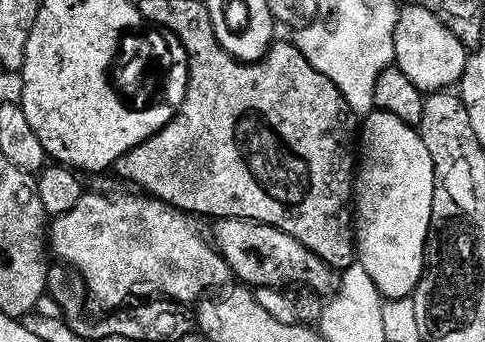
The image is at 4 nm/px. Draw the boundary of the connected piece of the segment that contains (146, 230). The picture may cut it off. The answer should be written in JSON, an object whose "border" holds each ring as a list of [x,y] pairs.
{"border":[[[91,193],[84,194],[81,201],[77,201],[77,209],[69,209],[69,213],[58,216],[50,224],[49,227],[49,247],[55,255],[60,264],[72,267],[78,275],[83,279],[83,283],[88,289],[90,298],[95,299],[99,303],[104,303],[105,306],[111,307],[107,309],[119,309],[124,306],[123,303],[130,295],[147,295],[143,297],[162,297],[164,299],[170,299],[180,305],[191,305],[196,301],[202,300],[204,296],[211,291],[214,287],[226,288],[227,282],[232,282],[233,274],[231,267],[224,259],[221,258],[218,251],[215,250],[214,246],[206,238],[203,239],[199,236],[199,231],[194,227],[192,220],[188,218],[186,214],[180,213],[173,207],[167,206],[165,203],[160,203],[158,199],[152,199],[150,197],[140,197],[138,194],[135,195],[119,195],[116,199],[110,199],[107,195],[91,195]]]}

